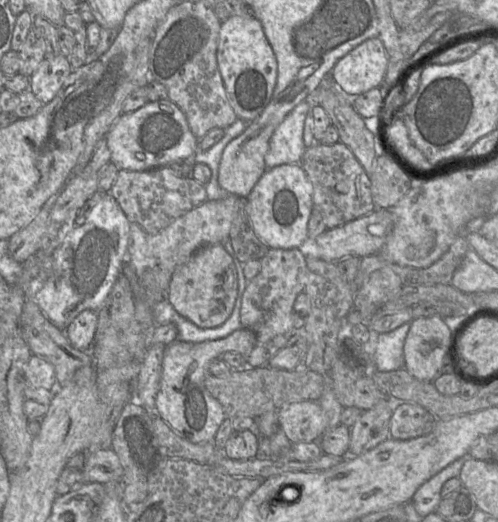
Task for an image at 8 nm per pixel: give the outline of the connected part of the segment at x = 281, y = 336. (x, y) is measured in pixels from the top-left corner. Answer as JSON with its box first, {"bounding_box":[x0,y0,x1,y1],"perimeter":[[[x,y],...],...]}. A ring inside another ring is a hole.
{"bounding_box":[240,248,307,367],"perimeter":[[[270,248],[260,261],[260,271],[254,278],[247,281],[240,308],[242,327],[252,331],[256,337],[255,347],[246,358],[250,367],[266,366],[270,358],[284,347],[289,338],[297,331],[293,323],[293,304],[297,296],[304,290],[307,278],[306,257],[298,248]]]}

